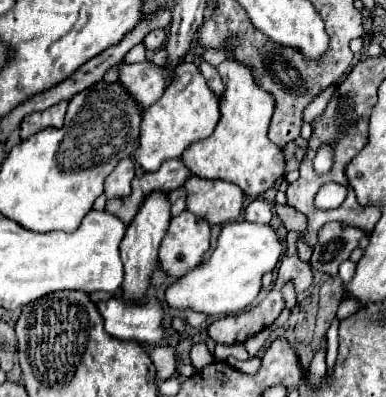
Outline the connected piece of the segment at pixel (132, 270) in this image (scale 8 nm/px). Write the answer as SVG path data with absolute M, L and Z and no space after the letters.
M155 190L145 198L139 206L139 212L135 214L133 222L127 226L125 238L121 242L121 260L125 266L125 280L123 280L123 294L125 298L141 298L147 292L149 278L155 272L157 266L157 252L161 246L161 240L165 236L165 230L171 220L171 202L167 198L165 190Z

